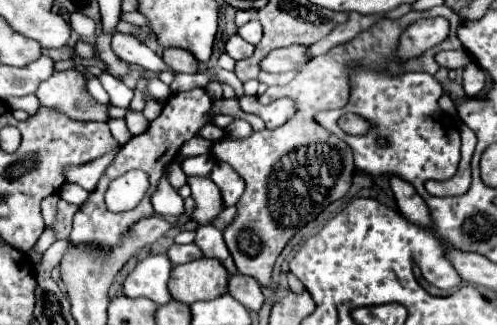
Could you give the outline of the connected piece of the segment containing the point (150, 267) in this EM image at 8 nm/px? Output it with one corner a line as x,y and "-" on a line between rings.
165,254
159,256
149,256
141,260
135,270
127,276
123,294
131,298
151,298
157,304
167,304
171,302
171,294
167,288
169,276
171,276
173,264

